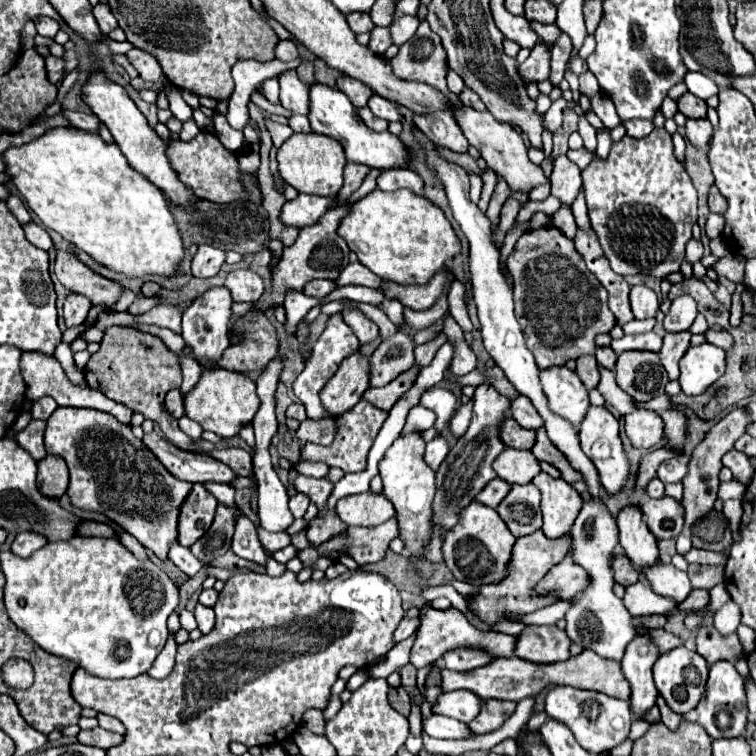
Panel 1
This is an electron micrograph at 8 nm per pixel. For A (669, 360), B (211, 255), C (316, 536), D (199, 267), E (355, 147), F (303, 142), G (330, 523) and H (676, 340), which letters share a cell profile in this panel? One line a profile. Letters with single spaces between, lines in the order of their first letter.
A H
B D
C G
E
F

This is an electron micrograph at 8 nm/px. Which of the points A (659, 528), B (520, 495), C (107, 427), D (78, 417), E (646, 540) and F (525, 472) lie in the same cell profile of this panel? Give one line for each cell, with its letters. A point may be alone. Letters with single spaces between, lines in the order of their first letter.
A
B
C D
E
F

